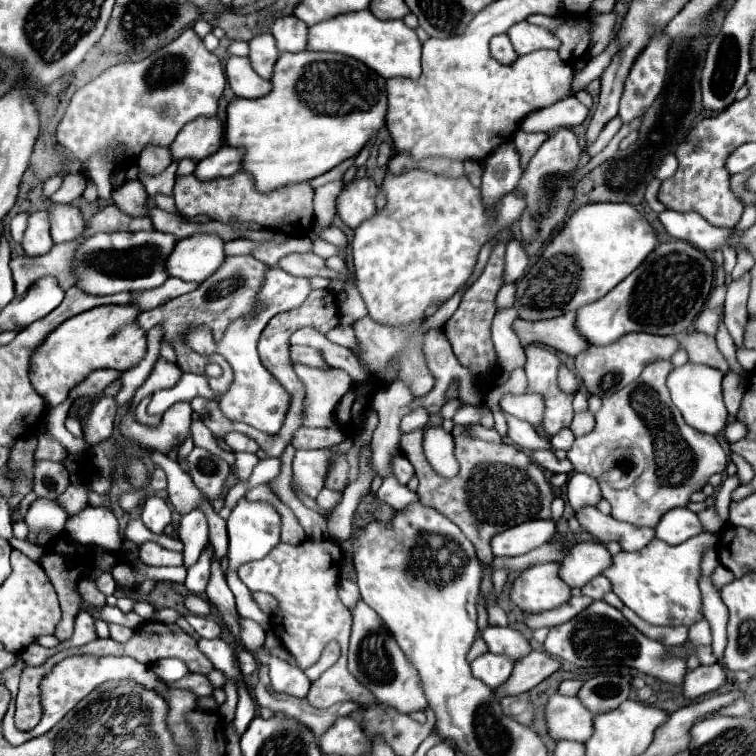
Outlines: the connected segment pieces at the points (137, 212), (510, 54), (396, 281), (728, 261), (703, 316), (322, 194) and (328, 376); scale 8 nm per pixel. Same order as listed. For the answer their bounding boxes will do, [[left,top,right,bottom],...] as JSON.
[[112,179,148,217],[490,35,518,65],[352,169,526,325],[722,243,736,275],[694,307,722,335],[314,181,342,227],[294,363,352,427]]

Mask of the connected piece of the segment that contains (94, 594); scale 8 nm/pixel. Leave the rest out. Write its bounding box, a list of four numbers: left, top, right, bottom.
[78,579,106,607]

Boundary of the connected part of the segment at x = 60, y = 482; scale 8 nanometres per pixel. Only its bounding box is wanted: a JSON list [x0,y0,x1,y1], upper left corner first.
[34,459,70,499]

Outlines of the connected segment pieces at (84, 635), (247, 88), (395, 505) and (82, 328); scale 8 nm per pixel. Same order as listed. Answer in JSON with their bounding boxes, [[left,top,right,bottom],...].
[[58,611,96,647],[226,57,270,99],[376,477,418,511],[30,305,146,409]]

